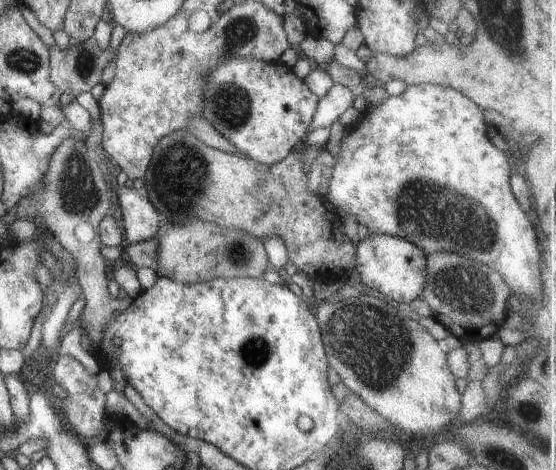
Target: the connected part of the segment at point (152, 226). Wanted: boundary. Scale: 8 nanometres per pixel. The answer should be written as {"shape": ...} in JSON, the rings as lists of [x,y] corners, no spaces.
{"shape":[[[119,187],[115,200],[122,211],[124,239],[135,244],[154,238],[162,222],[162,215],[143,191]]]}

